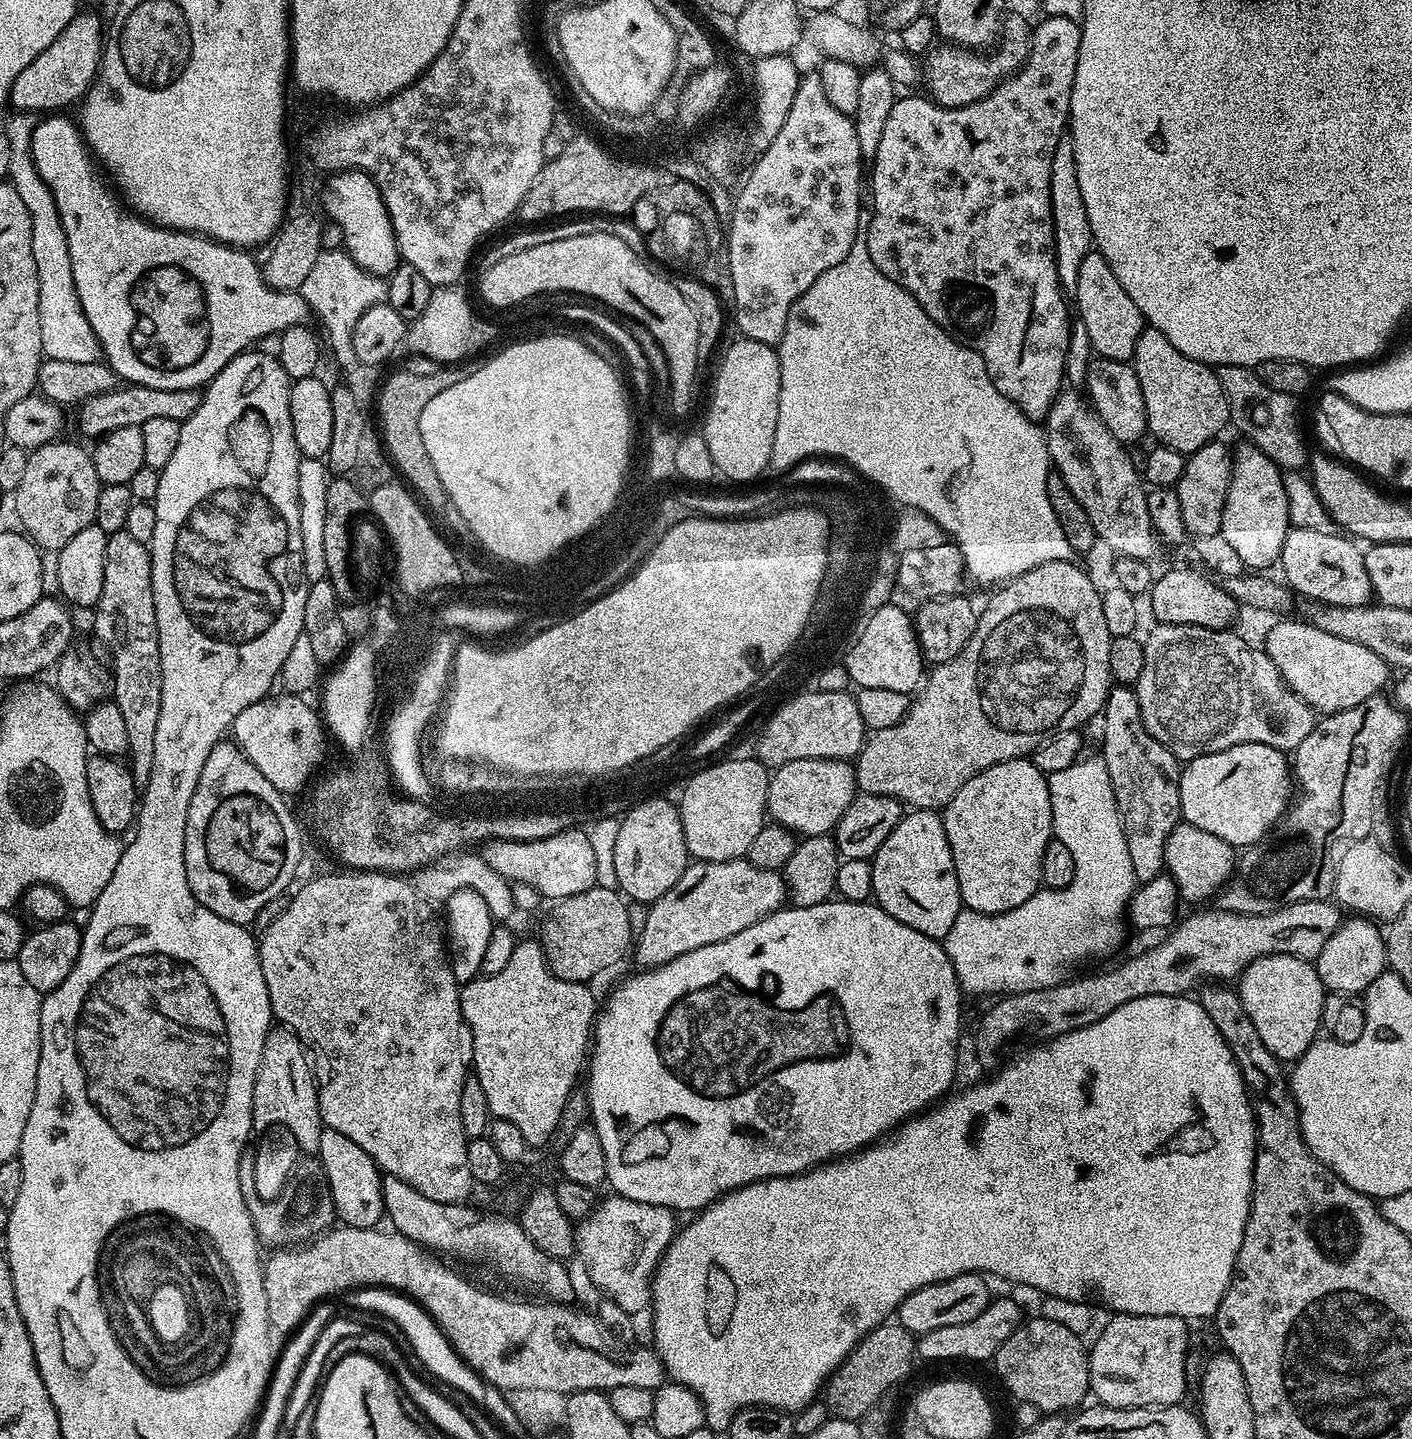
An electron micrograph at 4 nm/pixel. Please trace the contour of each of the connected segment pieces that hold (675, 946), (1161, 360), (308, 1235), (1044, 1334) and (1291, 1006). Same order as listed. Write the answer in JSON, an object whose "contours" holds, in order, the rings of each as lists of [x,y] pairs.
{"contours":[[[[746,858],[689,863],[688,869],[658,898],[647,905],[644,925],[639,925],[634,940],[634,956],[644,970],[660,968],[690,950],[702,950],[714,942],[722,942],[746,926],[780,911],[789,903],[788,886],[779,871],[762,870]]],[[[1145,327],[1143,334],[1134,346],[1134,354],[1130,361],[1133,370],[1138,374],[1138,386],[1142,386],[1142,402],[1146,406],[1148,432],[1157,445],[1173,448],[1185,454],[1191,454],[1202,446],[1213,443],[1216,436],[1229,423],[1226,394],[1222,394],[1222,386],[1218,382],[1215,371],[1209,365],[1198,362],[1186,354],[1182,354],[1157,328]]],[[[248,1158],[241,1160],[240,1185],[244,1191],[244,1198],[248,1201],[252,1224],[256,1228],[257,1236],[260,1237],[261,1245],[272,1244],[273,1249],[299,1245],[333,1227],[334,1221],[337,1219],[336,1207],[328,1189],[328,1180],[324,1177],[324,1169],[315,1159],[305,1160],[308,1160],[305,1164],[297,1163],[295,1165],[294,1171],[291,1173],[293,1176],[285,1182],[284,1189],[273,1200],[268,1200],[265,1204],[263,1198],[256,1193],[258,1173],[253,1161]]],[[[1041,1315],[1035,1319],[1025,1319],[1020,1328],[1002,1342],[994,1357],[996,1372],[1010,1395],[1016,1396],[1019,1402],[1038,1406],[1041,1414],[1064,1414],[1067,1408],[1079,1409],[1085,1403],[1084,1395],[1087,1397],[1090,1392],[1086,1345],[1078,1342],[1059,1322],[1050,1322]]],[[[1263,956],[1244,968],[1238,977],[1239,984],[1238,995],[1242,1006],[1246,1014],[1250,1014],[1250,1022],[1254,1022],[1258,1038],[1266,1042],[1266,1050],[1273,1052],[1281,1062],[1299,1060],[1322,1028],[1320,1015],[1326,989],[1315,967],[1296,956]]]]}

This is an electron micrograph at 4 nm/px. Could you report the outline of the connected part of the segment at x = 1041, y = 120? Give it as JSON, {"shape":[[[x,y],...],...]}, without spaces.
{"shape":[[[1061,16],[1043,17],[1044,21],[1038,23],[1032,30],[1032,49],[1028,51],[1028,60],[1019,68],[1014,75],[1003,80],[997,88],[986,98],[982,98],[978,102],[974,102],[965,108],[942,108],[935,100],[920,96],[904,96],[901,95],[896,101],[896,105],[890,110],[890,118],[886,118],[886,130],[882,130],[882,142],[878,142],[878,150],[876,151],[872,164],[872,221],[867,221],[866,235],[868,237],[868,253],[874,262],[874,266],[878,270],[882,270],[882,274],[886,274],[886,278],[890,278],[894,282],[898,282],[898,286],[902,286],[911,296],[918,302],[918,306],[922,306],[922,310],[926,310],[926,314],[931,320],[942,329],[948,336],[952,336],[960,344],[965,344],[970,350],[974,350],[984,359],[984,369],[988,371],[988,377],[992,380],[992,385],[997,388],[1004,397],[1010,402],[1014,402],[1020,408],[1020,412],[1027,420],[1040,422],[1045,419],[1052,403],[1059,396],[1065,387],[1065,371],[1064,371],[1064,352],[1067,350],[1068,332],[1070,325],[1070,317],[1068,318],[1068,308],[1064,305],[1065,293],[1060,286],[1060,279],[1056,273],[1056,255],[1054,254],[1054,246],[1052,245],[1052,211],[1050,210],[1050,166],[1054,158],[1054,150],[1058,146],[1058,142],[1065,135],[1066,129],[1069,127],[1070,121],[1068,111],[1070,110],[1070,98],[1072,97],[1072,87],[1074,86],[1074,70],[1078,66],[1078,50],[1080,49],[1080,24],[1070,18],[1062,18]]]}

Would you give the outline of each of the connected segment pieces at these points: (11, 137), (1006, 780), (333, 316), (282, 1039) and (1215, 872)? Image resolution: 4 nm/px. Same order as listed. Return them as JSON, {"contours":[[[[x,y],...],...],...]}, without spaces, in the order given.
{"contours":[[[[16,114],[13,117],[13,120],[6,125],[8,141],[10,142],[10,170],[8,176],[14,190],[18,190],[22,202],[26,205],[26,210],[30,210],[34,266],[38,270],[38,322],[42,326],[42,350],[47,359],[57,360],[58,362],[82,363],[100,360],[102,356],[100,343],[82,310],[74,286],[74,274],[70,270],[70,250],[66,246],[66,230],[62,230],[62,218],[58,218],[58,206],[54,202],[54,194],[50,194],[46,182],[42,182],[42,178],[32,161],[33,117],[28,114]]],[[[1031,759],[1007,760],[982,770],[982,774],[970,778],[958,789],[952,801],[944,805],[942,815],[965,909],[996,916],[1022,906],[1026,898],[1041,891],[1042,853],[1054,839],[1054,833],[1048,776],[1038,771]]],[[[320,251],[318,262],[314,262],[310,275],[306,278],[306,282],[302,282],[299,291],[304,294],[312,292],[311,311],[324,323],[323,335],[326,337],[327,345],[329,342],[336,351],[337,358],[340,360],[347,358],[350,371],[361,371],[362,366],[358,358],[352,355],[352,331],[358,318],[362,318],[362,314],[370,310],[370,306],[378,306],[387,301],[388,282],[385,277],[376,276],[373,272],[367,272],[362,266],[358,266],[358,262],[354,262],[354,258],[349,256],[347,251],[328,251]]],[[[276,1026],[269,1031],[258,1074],[254,1082],[252,1099],[252,1122],[257,1129],[272,1128],[281,1124],[288,1136],[280,1140],[284,1148],[297,1144],[304,1154],[316,1154],[320,1150],[320,1103],[318,1102],[318,1080],[312,1077],[312,1068],[308,1065],[305,1045],[296,1037],[296,1033],[287,1026]]],[[[1183,822],[1177,824],[1170,834],[1164,851],[1167,875],[1171,876],[1180,891],[1181,901],[1188,903],[1189,900],[1192,904],[1198,903],[1199,900],[1211,901],[1220,889],[1231,881],[1237,859],[1233,845],[1222,842],[1222,838],[1214,838],[1214,834],[1206,834],[1206,830],[1198,830],[1198,826]]]]}

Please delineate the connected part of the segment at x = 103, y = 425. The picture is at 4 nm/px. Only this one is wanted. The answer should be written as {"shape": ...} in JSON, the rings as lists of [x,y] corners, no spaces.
{"shape":[[[141,384],[117,386],[111,392],[98,394],[79,405],[76,416],[76,428],[84,436],[99,438],[119,428],[138,428],[150,422],[150,418],[174,418],[178,421],[189,420],[198,410],[201,393],[195,388],[190,390],[154,390]]]}

